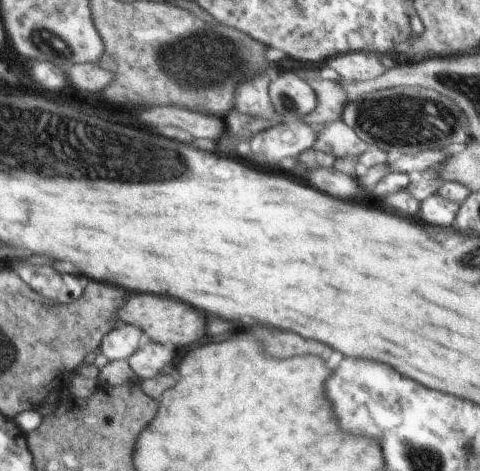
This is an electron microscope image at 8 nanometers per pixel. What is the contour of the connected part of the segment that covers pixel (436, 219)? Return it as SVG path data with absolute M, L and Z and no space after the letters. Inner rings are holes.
M434 193L421 202L418 216L430 225L448 228L455 226L455 218L460 207L457 202L440 196L440 193Z

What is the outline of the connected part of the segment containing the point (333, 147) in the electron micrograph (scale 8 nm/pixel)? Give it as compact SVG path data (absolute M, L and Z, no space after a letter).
M342 119L321 125L317 131L318 138L312 149L333 154L336 158L358 157L371 148Z

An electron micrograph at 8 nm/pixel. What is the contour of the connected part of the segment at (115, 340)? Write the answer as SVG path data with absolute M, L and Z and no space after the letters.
M118 322L109 333L105 334L101 352L110 361L127 360L144 342L145 334L139 326Z

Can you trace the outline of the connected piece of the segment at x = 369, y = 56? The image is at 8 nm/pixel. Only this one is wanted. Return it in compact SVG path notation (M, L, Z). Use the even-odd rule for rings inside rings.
M351 52L331 57L327 65L336 76L350 81L371 81L382 76L386 71L380 62L380 56L374 53Z

